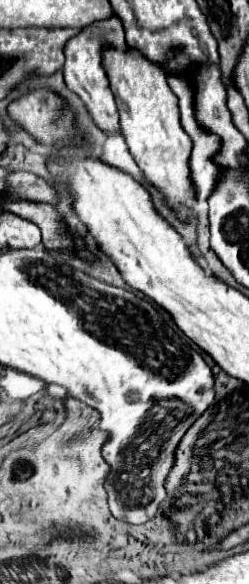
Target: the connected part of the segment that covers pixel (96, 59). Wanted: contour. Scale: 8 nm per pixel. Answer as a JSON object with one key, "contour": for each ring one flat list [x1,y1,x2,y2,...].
{"contour":[[111,17,107,21,99,21,95,25,89,25,83,29,83,33,79,33,77,37,73,37,67,47,65,47,65,67,63,67,63,75,65,75,65,85,77,93,83,103,89,109,89,115,93,117,95,125,107,133,107,135,121,135,121,127,119,127,119,113,117,113,117,105,109,87,109,77,103,69,103,61,101,61,101,51,105,47,115,47,121,51,129,51,127,43,125,43,125,29,119,17]]}

